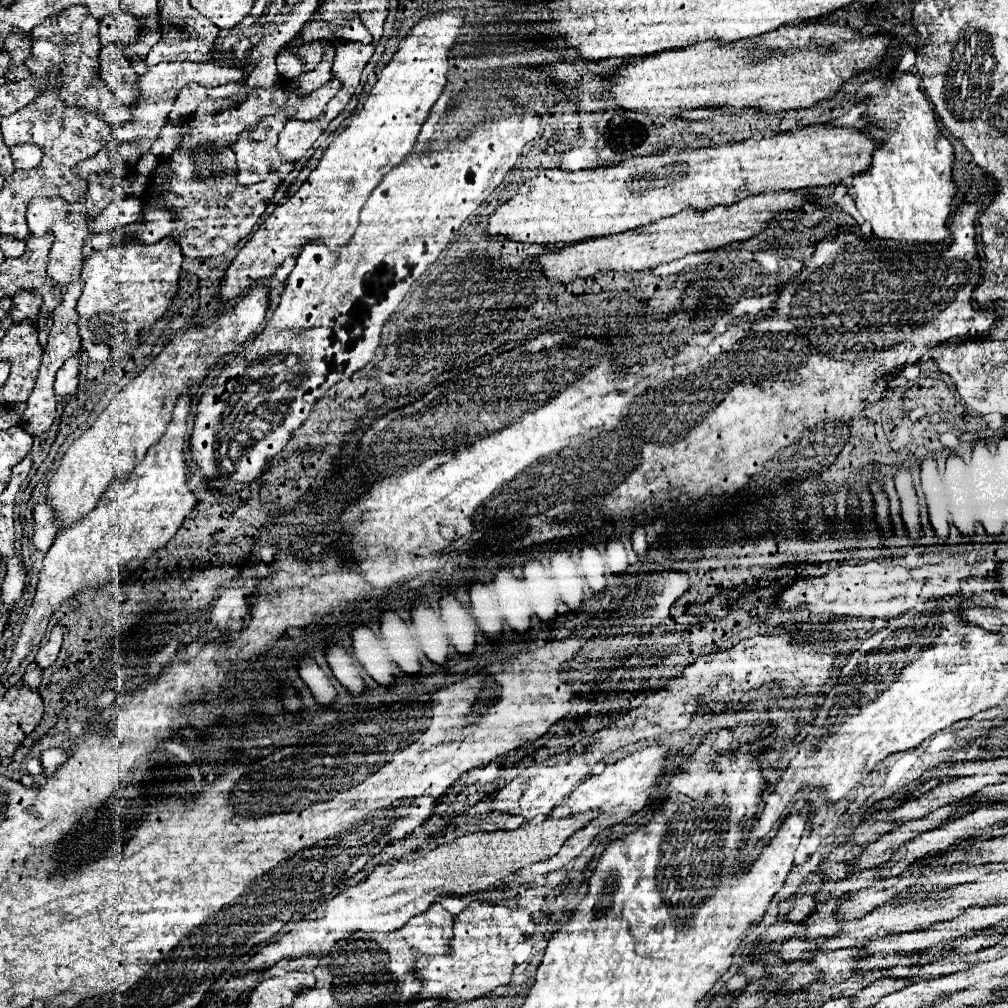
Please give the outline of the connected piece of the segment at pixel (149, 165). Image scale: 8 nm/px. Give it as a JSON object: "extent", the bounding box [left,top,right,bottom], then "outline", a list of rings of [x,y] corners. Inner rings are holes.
{"extent":[136,154,158,176],"outline":[[[144,154],[144,156],[138,160],[136,170],[138,170],[138,174],[148,176],[148,174],[150,174],[150,172],[156,168],[156,164],[158,164],[158,158],[156,158],[154,154]]]}

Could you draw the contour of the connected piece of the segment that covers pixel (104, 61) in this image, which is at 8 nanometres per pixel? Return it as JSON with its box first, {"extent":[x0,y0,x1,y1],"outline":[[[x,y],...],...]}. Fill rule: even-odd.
{"extent":[100,44,140,106],"outline":[[[108,44],[100,50],[100,78],[118,102],[132,106],[138,100],[138,86],[134,84],[140,76],[132,70],[132,64],[122,54],[120,46]]]}

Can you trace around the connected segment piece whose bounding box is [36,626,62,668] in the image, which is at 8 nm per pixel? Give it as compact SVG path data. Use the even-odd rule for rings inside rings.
M56 626L56 628L52 630L52 634L50 634L50 640L38 650L38 654L36 654L36 664L38 664L40 668L52 666L52 664L56 662L56 658L58 658L60 646L62 646L62 628Z

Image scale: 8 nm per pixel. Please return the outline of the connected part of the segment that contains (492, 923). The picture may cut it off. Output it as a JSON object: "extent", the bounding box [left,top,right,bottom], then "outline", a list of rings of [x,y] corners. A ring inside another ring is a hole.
{"extent":[418,902,536,1002],"outline":[[[472,902],[470,908],[466,908],[454,922],[452,954],[418,962],[418,976],[424,982],[426,996],[440,998],[464,992],[464,1000],[460,1002],[468,1002],[482,996],[492,996],[498,988],[508,988],[516,966],[512,950],[534,932],[536,924],[532,922],[530,910],[506,908],[490,902]]]}

